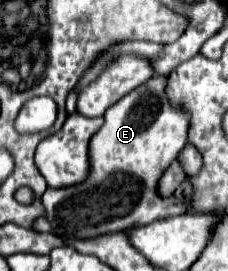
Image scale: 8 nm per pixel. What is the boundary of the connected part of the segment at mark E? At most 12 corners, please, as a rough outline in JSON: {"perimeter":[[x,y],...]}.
{"perimeter":[[153,76],[105,112],[91,176],[41,196],[67,244],[186,212],[157,184],[189,114]]}

